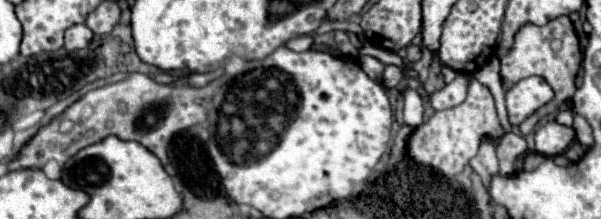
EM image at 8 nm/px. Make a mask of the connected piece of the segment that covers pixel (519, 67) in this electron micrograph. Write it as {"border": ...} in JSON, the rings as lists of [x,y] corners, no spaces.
{"border":[[[559,16],[545,26],[525,24],[515,34],[509,54],[501,56],[501,82],[505,90],[511,90],[519,80],[527,76],[541,76],[549,82],[553,92],[557,92],[557,108],[559,108],[575,92],[575,78],[579,72],[581,60],[583,60],[583,54],[581,54],[579,38],[575,34],[575,28],[569,16]]]}

